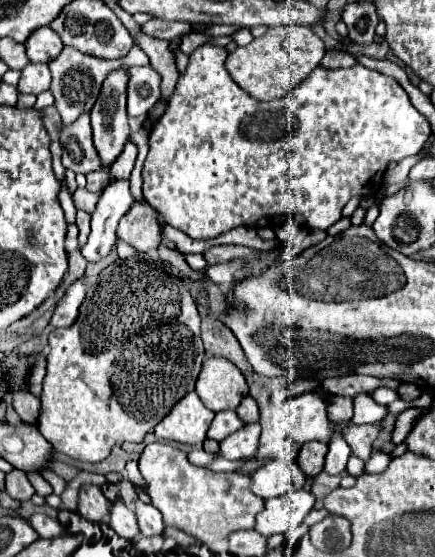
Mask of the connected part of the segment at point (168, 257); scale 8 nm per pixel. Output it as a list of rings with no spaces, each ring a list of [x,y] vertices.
[[[161,245],[161,247],[157,249],[157,253],[159,253],[159,259],[161,259],[163,263],[167,263],[167,265],[175,267],[177,271],[181,271],[182,275],[189,277],[194,281],[202,277],[201,272],[191,269],[191,267],[185,263],[185,257],[183,257],[179,251],[171,251],[169,247]]]

